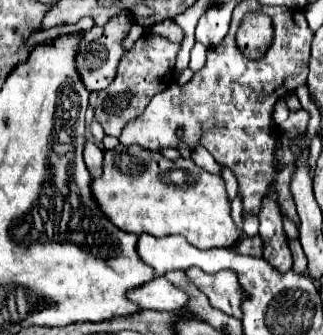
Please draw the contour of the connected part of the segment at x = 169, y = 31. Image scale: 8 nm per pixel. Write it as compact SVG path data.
M173 21L157 23L155 27L151 27L151 31L157 33L157 35L161 35L161 37L167 37L173 43L181 43L183 40L183 31Z

